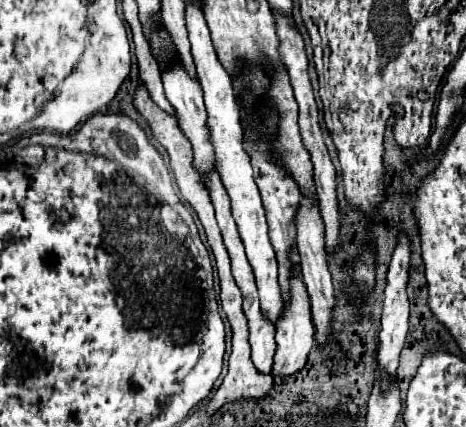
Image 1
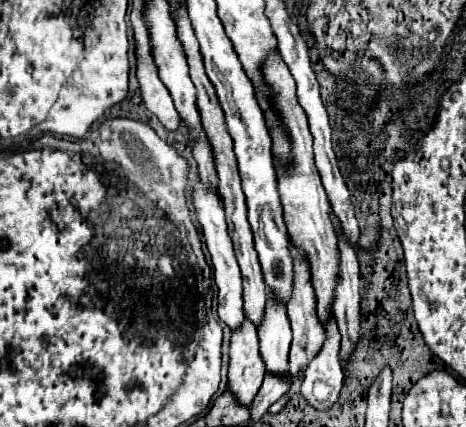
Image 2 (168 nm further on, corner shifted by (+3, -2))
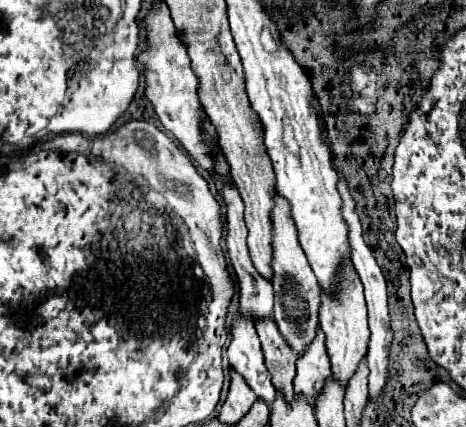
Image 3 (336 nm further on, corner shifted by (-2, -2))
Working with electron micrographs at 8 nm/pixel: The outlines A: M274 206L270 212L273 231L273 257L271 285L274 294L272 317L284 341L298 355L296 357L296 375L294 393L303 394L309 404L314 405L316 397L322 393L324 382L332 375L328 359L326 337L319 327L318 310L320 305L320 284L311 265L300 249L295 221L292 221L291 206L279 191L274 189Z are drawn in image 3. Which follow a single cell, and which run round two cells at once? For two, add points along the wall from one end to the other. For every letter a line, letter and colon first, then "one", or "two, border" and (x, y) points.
A: two, border (318, 326), (315, 329), (314, 337), (297, 354)

